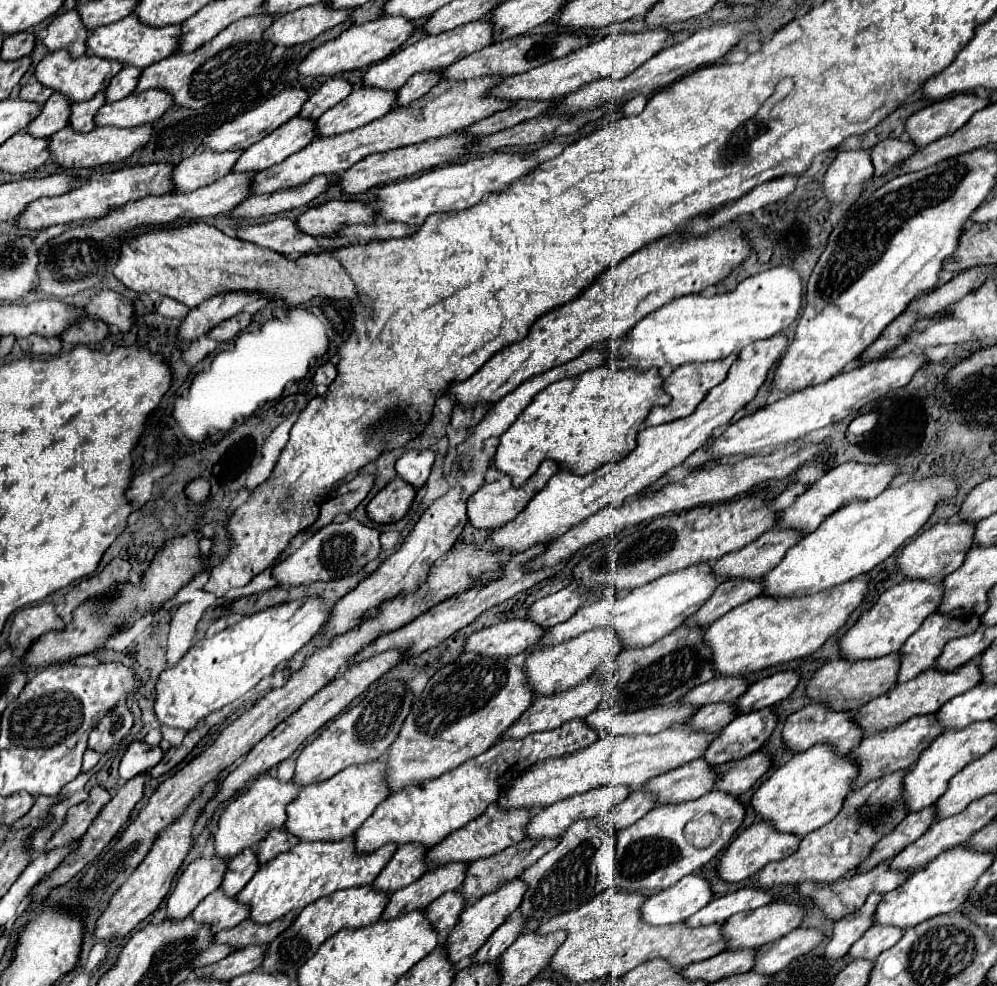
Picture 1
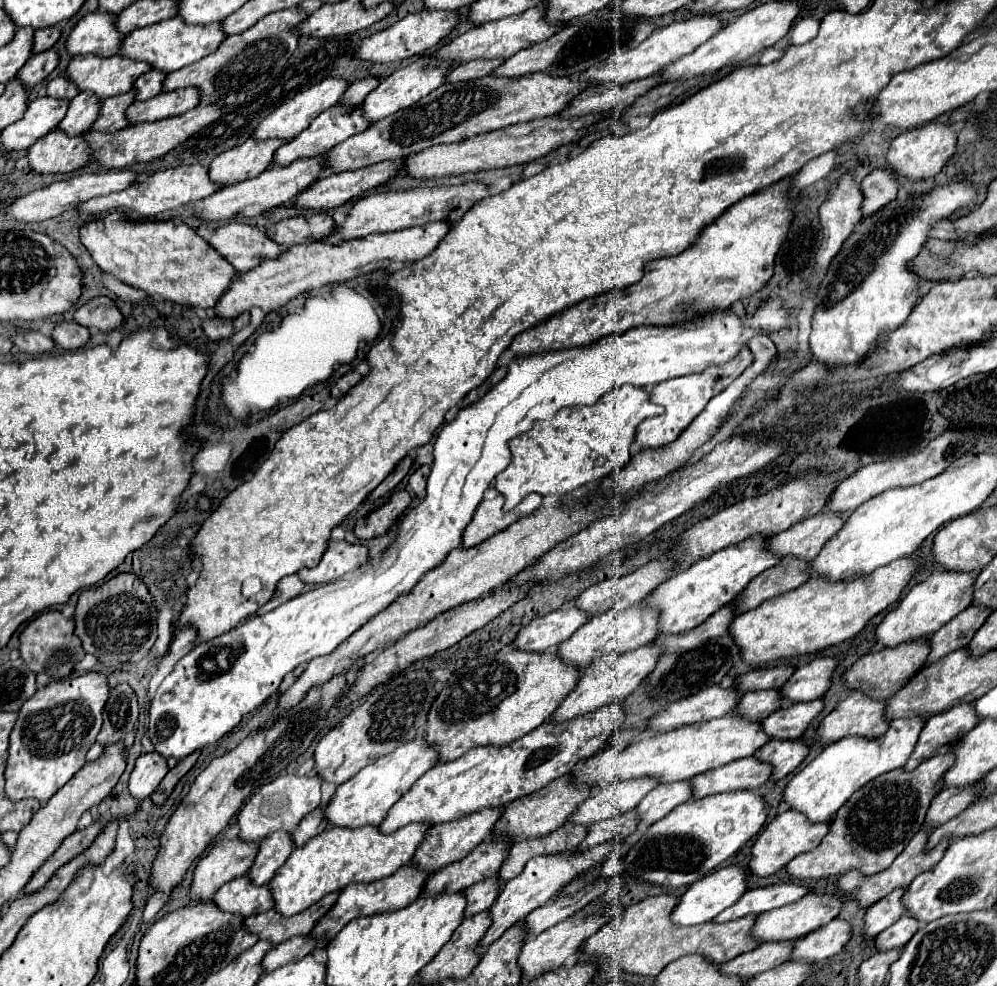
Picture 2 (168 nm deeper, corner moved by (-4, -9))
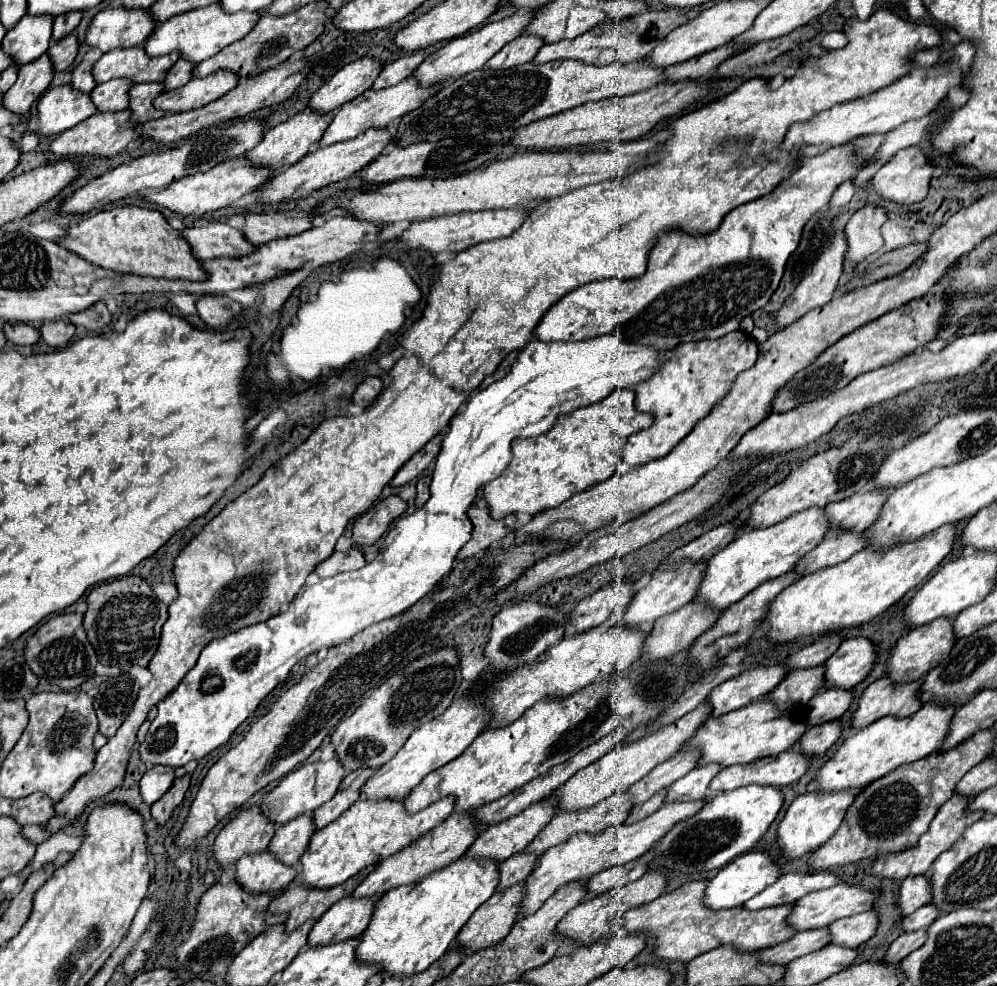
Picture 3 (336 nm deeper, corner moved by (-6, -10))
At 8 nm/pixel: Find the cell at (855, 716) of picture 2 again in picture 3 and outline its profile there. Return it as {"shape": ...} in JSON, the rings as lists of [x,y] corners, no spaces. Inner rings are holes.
{"shape":[[[882,676],[864,690],[858,710],[854,712],[852,726],[864,728],[888,714],[902,718],[914,714],[922,706],[922,702],[918,700],[920,684],[922,680],[916,680],[912,684],[892,684],[888,676]]]}

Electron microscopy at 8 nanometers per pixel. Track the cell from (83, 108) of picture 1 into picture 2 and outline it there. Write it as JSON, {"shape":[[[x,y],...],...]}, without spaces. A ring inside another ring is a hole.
{"shape":[[[128,91],[124,95],[116,95],[116,97],[102,101],[98,119],[94,121],[94,129],[102,131],[102,133],[114,133],[114,131],[124,129],[128,125],[124,111],[132,101],[134,101],[134,91]]]}

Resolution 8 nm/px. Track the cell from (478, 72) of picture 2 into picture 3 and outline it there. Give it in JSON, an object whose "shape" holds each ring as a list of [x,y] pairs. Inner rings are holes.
{"shape":[[[524,34],[512,42],[508,42],[498,54],[494,54],[488,60],[488,68],[512,68],[518,64],[526,64],[532,60],[532,56],[536,56],[536,52],[544,46],[544,40],[538,36],[530,36]]]}

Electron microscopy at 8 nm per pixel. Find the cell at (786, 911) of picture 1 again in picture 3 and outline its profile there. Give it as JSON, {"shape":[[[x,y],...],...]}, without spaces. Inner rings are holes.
{"shape":[[[836,884],[826,890],[810,892],[794,904],[794,910],[788,916],[788,922],[796,930],[826,928],[832,922],[872,910],[876,892],[870,892],[862,886]]]}

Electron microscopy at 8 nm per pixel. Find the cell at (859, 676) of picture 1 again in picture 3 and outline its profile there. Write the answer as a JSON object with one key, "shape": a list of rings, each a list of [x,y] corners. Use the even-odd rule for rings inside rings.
{"shape":[[[932,620],[932,624],[924,624],[924,628],[912,628],[908,634],[904,634],[896,642],[896,646],[890,654],[888,676],[896,684],[902,684],[902,682],[910,682],[910,680],[920,680],[932,668],[936,668],[944,658],[948,658],[948,652],[956,644],[952,624],[954,624],[954,620]]]}

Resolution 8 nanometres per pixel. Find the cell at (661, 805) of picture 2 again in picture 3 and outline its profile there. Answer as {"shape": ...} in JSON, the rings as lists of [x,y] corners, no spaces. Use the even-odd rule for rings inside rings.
{"shape":[[[704,764],[690,770],[686,776],[676,780],[668,788],[666,802],[686,802],[686,800],[700,800],[708,794],[708,786],[712,778],[722,770],[722,764]]]}

